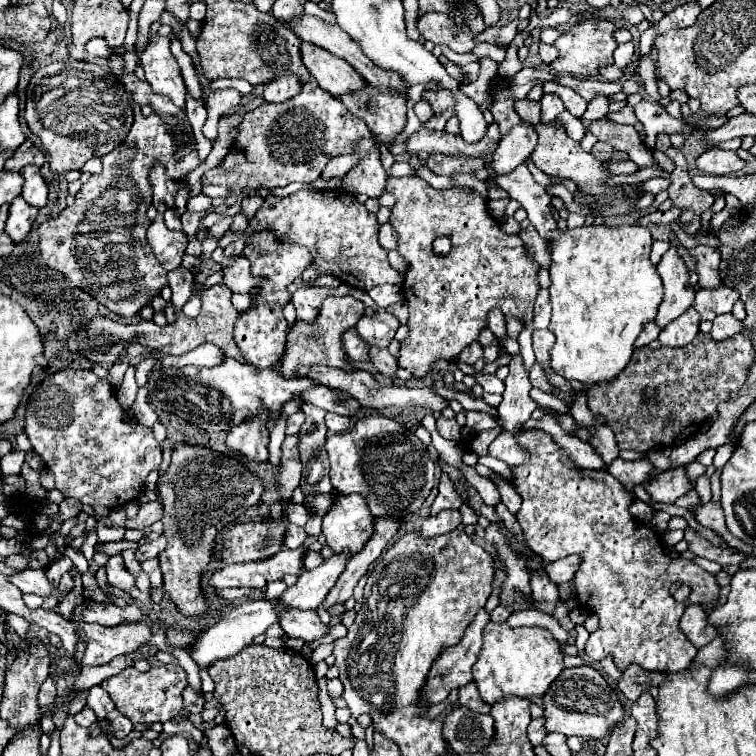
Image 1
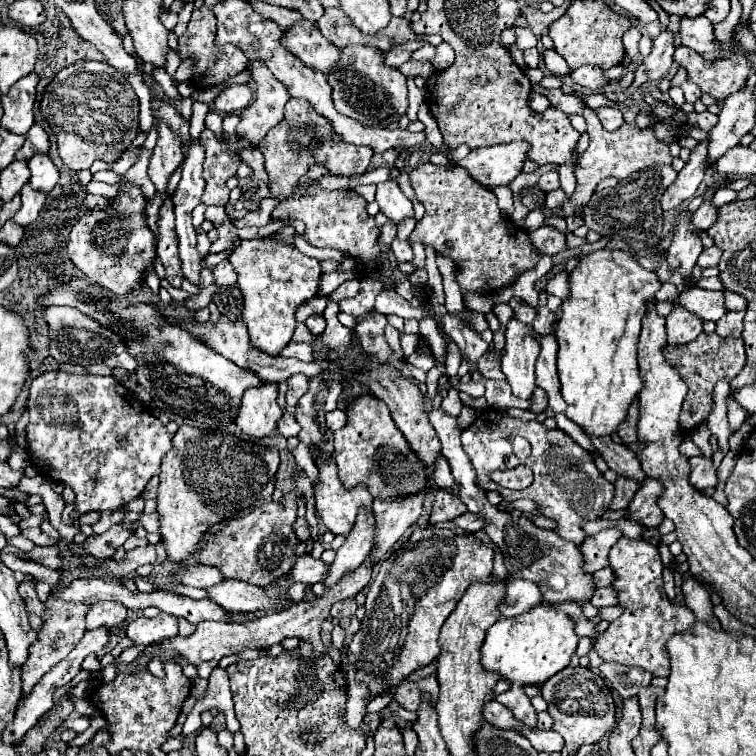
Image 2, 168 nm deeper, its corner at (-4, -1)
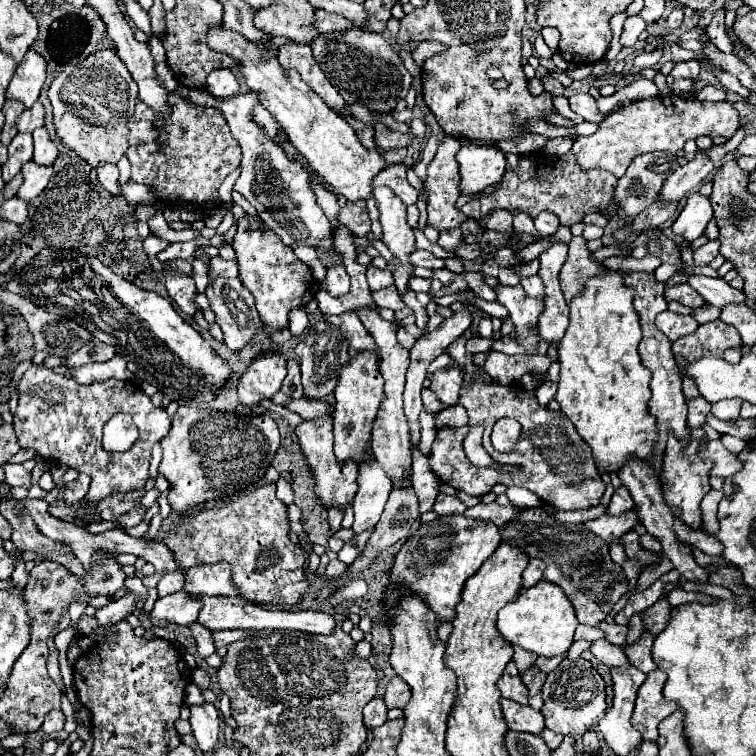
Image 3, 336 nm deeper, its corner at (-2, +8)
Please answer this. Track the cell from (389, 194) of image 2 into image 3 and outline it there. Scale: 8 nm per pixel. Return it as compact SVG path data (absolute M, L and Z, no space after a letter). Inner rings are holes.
M376 187L374 197L380 211L382 241L398 259L396 263L390 263L390 269L394 269L394 283L402 293L406 291L408 277L412 275L408 255L416 249L414 233L406 223L406 205L390 187Z

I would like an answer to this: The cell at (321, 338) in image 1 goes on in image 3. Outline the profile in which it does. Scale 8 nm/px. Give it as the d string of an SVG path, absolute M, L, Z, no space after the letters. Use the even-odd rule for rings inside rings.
M370 267L366 271L366 277L368 277L368 285L370 285L370 291L376 291L376 289L382 289L382 287L390 287L394 285L394 277L390 271L380 271L376 267Z

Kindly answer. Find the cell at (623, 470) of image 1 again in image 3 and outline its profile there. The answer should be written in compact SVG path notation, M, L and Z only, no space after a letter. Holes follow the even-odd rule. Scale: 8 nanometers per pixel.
M622 485L622 487L618 487L618 489L614 491L612 501L610 501L610 505L608 505L608 513L610 513L610 515L620 515L620 513L624 513L624 511L628 511L628 509L632 509L632 507L634 507L634 501L632 501L632 497L630 497L630 491Z

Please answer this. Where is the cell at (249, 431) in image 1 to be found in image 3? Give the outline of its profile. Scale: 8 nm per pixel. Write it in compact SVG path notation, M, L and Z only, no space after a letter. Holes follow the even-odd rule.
M282 355L254 359L238 383L238 399L244 407L256 407L262 399L270 399L280 391L286 375L286 361Z

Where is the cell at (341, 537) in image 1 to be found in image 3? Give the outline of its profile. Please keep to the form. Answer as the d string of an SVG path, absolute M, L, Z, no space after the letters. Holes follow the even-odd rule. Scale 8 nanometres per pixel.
M332 419L304 421L304 423L300 423L296 427L296 435L300 439L302 455L306 457L310 473L314 477L316 495L318 495L320 505L326 507L326 509L340 509L340 511L348 509L350 501L354 499L354 495L358 491L358 485L356 485L358 465L356 463L344 463L344 467L340 467L336 463L336 457L332 453L332 443L334 443L334 437L332 437Z

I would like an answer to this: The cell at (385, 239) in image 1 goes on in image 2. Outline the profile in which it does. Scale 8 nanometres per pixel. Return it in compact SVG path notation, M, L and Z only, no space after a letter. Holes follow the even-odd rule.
M394 238L390 250L392 250L396 262L412 262L414 260L414 250L412 250L412 246L406 240Z

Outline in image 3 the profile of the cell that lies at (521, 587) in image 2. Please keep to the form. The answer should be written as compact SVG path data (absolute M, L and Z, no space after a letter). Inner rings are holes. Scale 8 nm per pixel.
M530 559L528 567L522 573L522 587L530 589L532 585L536 585L542 579L542 571L544 571L544 563L540 563L540 559Z

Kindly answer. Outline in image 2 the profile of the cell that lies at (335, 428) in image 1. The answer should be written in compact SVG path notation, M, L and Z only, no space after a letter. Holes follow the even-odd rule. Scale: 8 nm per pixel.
M332 410L332 412L328 412L326 414L326 424L328 424L328 428L330 430L338 430L338 428L342 428L344 424L346 424L346 412L344 410Z

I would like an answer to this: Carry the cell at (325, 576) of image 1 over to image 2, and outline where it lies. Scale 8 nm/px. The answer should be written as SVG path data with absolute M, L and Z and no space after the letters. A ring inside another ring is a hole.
M362 508L362 512L358 512L358 520L350 536L346 536L344 544L336 550L336 560L334 564L330 564L330 574L326 582L322 582L324 588L334 586L344 574L354 572L358 564L364 562L374 542L374 524L376 524L374 512L368 508Z

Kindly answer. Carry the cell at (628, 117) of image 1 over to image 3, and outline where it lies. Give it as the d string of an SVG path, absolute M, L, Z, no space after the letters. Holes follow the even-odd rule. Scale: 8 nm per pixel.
M574 93L570 99L570 109L578 115L582 115L586 121L590 123L602 123L604 121L604 113L596 107L596 101L592 95L588 93Z

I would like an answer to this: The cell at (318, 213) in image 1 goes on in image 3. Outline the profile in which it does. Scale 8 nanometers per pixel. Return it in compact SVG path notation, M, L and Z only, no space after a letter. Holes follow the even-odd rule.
M364 199L352 201L352 203L348 201L346 207L340 209L336 219L340 225L348 227L352 231L352 235L364 237L370 231L370 217L368 217L368 209L366 209Z

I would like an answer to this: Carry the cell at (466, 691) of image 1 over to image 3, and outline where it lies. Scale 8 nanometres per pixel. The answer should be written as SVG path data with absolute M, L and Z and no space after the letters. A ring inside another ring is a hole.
M502 699L500 705L502 705L502 713L504 713L504 721L506 721L508 729L526 731L526 733L534 733L534 735L542 735L542 731L546 729L542 713L532 709L530 705L520 705L520 703L508 701L508 699Z

